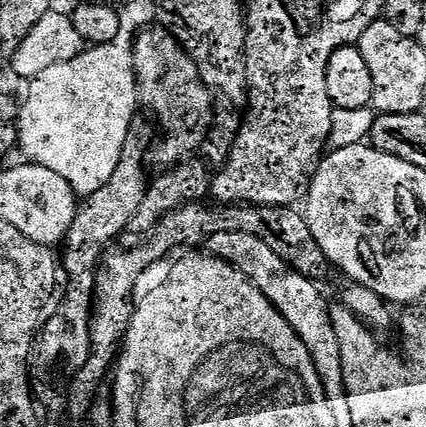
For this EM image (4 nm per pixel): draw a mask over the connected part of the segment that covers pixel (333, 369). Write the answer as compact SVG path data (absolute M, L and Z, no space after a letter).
M218 233L210 237L206 244L209 254L226 260L236 270L243 273L260 292L283 315L283 319L294 329L296 335L306 345L315 371L310 377L320 376L321 381L314 383L317 391L323 390L326 403L332 408L343 403L347 396L344 394L344 383L341 379L342 361L341 346L338 335L334 332L329 300L326 301L320 291L320 285L312 279L306 278L289 267L264 241L248 233Z

